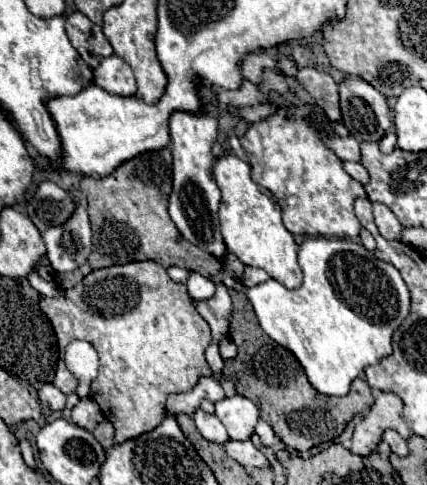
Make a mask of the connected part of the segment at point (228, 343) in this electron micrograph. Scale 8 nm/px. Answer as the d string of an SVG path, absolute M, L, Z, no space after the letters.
M225 337L219 342L219 352L223 360L231 360L237 354L237 347L231 339Z

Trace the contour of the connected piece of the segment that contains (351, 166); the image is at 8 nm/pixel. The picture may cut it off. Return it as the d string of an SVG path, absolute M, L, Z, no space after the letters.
M343 160L343 168L345 168L345 172L347 172L351 178L355 178L357 182L361 182L361 184L365 184L365 182L367 182L367 170L365 170L359 162Z

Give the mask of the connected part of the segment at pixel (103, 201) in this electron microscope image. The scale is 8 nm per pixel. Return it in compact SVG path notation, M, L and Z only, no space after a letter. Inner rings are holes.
M163 148L157 152L139 154L127 162L123 162L113 174L105 178L83 176L79 190L87 196L89 216L95 236L95 250L85 262L85 274L97 268L127 264L133 260L155 260L169 266L181 266L191 272L199 272L203 276L217 274L223 266L215 256L203 252L201 248L189 244L185 240L185 258L183 258L183 236L171 222L167 214L167 198L171 192L171 150ZM119 188L123 188L123 202L119 206Z

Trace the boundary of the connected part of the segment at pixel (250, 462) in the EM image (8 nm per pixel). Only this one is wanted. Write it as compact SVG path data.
M227 440L223 444L227 456L235 462L239 462L241 466L267 466L267 458L253 446L251 440L245 440L245 442L237 442L237 440Z

